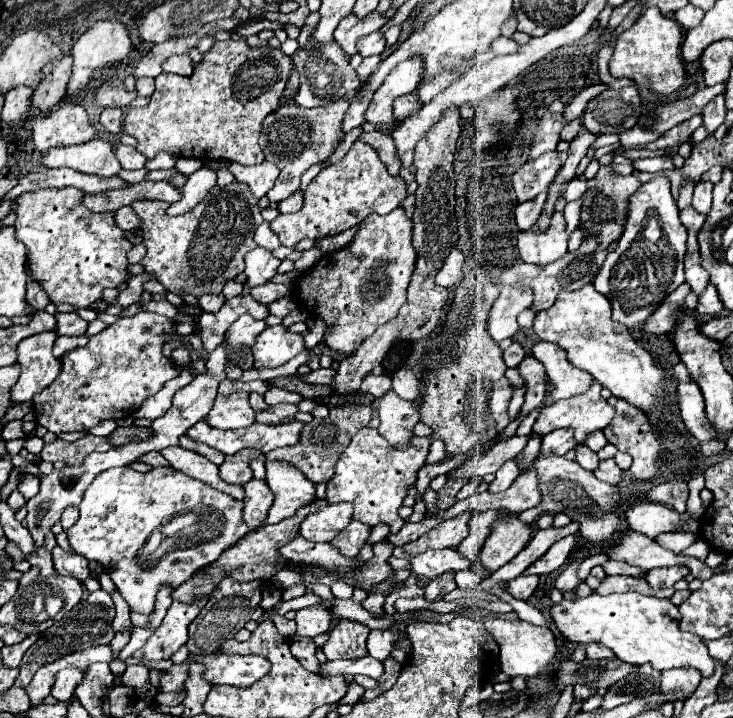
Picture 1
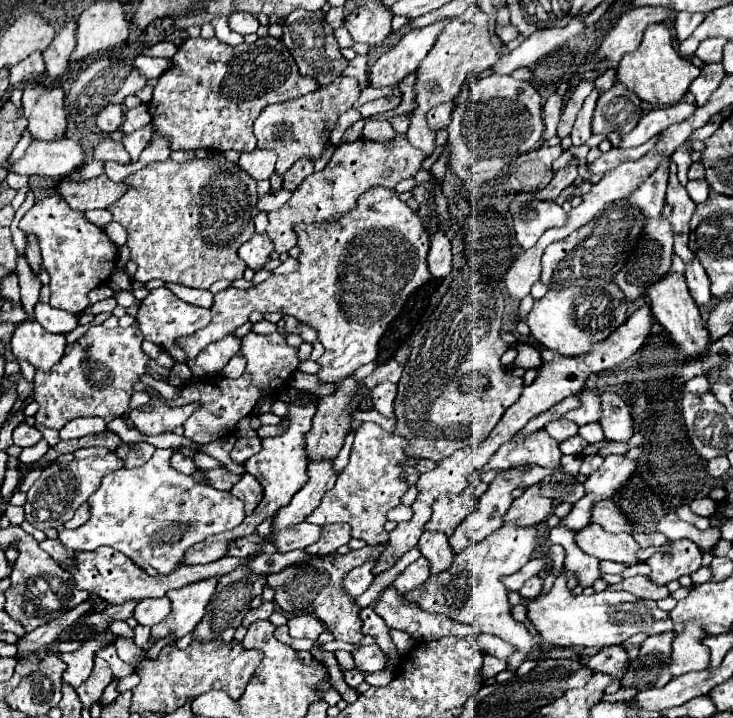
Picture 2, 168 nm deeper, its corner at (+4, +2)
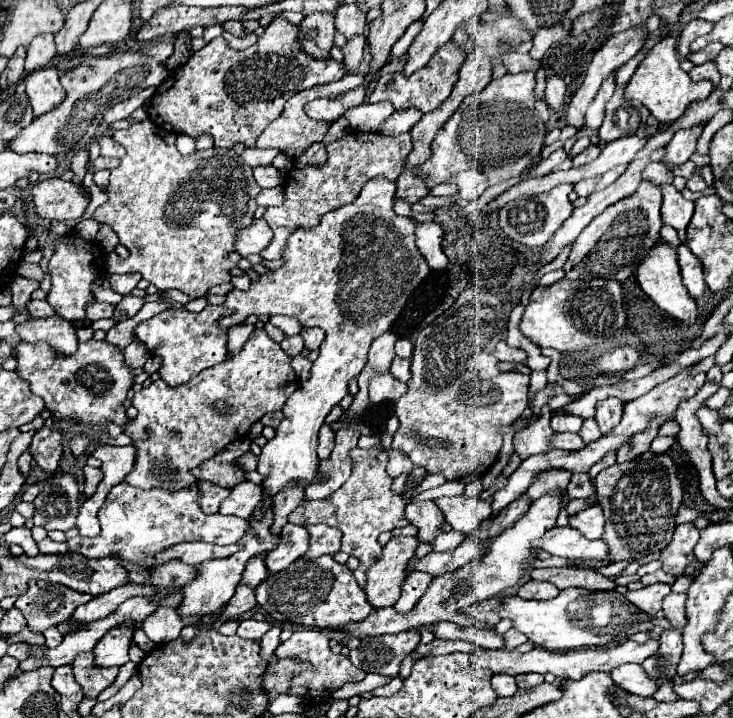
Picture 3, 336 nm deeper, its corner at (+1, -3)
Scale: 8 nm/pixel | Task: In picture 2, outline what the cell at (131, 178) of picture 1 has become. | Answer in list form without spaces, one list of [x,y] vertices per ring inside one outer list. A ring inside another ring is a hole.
[[[92,160],[79,169],[79,175],[82,180],[98,177],[104,173],[104,163],[98,160]]]

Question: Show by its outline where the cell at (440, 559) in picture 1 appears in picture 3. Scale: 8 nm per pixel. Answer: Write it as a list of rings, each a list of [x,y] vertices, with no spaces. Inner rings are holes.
[[[410,573],[402,585],[402,595],[398,599],[398,603],[394,605],[394,609],[398,613],[406,613],[410,609],[414,609],[414,605],[418,603],[418,599],[422,599],[422,595],[426,593],[426,587],[430,585],[430,575],[426,573]]]

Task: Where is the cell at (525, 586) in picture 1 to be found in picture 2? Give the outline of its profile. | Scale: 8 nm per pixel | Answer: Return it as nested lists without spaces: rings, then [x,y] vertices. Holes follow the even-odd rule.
[[[533,576],[533,578],[529,578],[529,580],[523,584],[523,588],[519,590],[519,594],[521,594],[523,598],[535,598],[535,596],[541,594],[541,586],[543,586],[543,580],[541,580],[539,576]]]

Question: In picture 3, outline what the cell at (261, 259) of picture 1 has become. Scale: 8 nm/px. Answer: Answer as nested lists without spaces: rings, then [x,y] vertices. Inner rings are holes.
[[[254,219],[250,227],[238,231],[236,235],[236,251],[246,257],[250,253],[260,253],[272,239],[272,231],[264,219]]]

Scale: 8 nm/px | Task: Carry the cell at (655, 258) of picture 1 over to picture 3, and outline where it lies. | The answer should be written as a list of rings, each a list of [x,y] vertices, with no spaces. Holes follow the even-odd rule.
[[[690,127],[690,131],[678,131],[672,141],[666,145],[666,157],[664,157],[664,165],[672,167],[672,165],[680,165],[686,163],[690,159],[690,155],[694,155],[696,151],[696,141],[700,139],[704,127]]]

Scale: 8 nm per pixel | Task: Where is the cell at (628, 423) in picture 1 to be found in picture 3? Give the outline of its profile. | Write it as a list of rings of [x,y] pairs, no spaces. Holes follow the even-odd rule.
[[[614,397],[598,403],[594,419],[596,419],[602,433],[608,433],[612,427],[616,427],[620,423],[622,407],[624,407],[624,403],[620,399],[614,399]]]

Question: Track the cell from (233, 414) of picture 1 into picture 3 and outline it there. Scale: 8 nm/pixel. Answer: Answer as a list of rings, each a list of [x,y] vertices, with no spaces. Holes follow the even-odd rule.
[[[260,327],[252,331],[240,353],[202,371],[184,385],[168,387],[162,379],[152,381],[150,387],[136,391],[132,397],[138,417],[124,427],[124,433],[132,439],[132,447],[136,447],[136,463],[124,481],[140,489],[162,487],[166,491],[180,491],[180,487],[192,487],[196,479],[188,473],[190,469],[210,459],[222,447],[246,437],[252,423],[260,421],[266,413],[282,411],[296,387],[298,379],[290,365],[290,355]],[[216,401],[226,401],[232,411],[226,415],[216,413],[212,409]]]

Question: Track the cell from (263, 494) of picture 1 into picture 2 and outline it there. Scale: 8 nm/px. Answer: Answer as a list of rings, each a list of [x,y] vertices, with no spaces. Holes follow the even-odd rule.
[[[243,474],[241,480],[231,488],[231,494],[241,498],[245,502],[245,514],[253,514],[253,510],[257,508],[257,504],[261,502],[263,498],[263,488],[261,484],[257,482],[257,478],[251,478],[251,474]]]

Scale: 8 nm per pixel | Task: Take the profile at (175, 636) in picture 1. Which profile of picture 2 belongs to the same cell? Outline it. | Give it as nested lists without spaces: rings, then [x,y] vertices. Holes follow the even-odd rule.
[[[209,578],[203,582],[189,584],[181,590],[169,590],[167,598],[171,600],[173,610],[163,622],[151,628],[149,644],[155,644],[157,640],[171,636],[171,634],[175,638],[183,638],[185,634],[189,634],[203,618],[205,606],[211,594],[215,592],[215,584],[217,584],[217,578]]]

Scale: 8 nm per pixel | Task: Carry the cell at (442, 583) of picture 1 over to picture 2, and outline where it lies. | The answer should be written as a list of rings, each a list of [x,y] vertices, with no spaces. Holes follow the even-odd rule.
[[[425,532],[419,538],[417,546],[419,546],[421,554],[425,558],[429,558],[431,574],[439,574],[447,570],[447,566],[451,566],[455,552],[451,552],[451,546],[449,546],[449,540],[447,540],[445,534],[439,534],[439,532],[429,534],[429,532]]]

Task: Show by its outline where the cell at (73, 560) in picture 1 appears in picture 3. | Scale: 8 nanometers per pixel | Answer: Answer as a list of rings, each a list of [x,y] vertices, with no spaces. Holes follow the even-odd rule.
[[[50,537],[42,539],[42,541],[38,543],[38,549],[40,549],[40,553],[48,553],[48,555],[58,555],[58,553],[66,553],[66,551],[68,551],[66,543],[56,543],[56,541],[52,541]]]

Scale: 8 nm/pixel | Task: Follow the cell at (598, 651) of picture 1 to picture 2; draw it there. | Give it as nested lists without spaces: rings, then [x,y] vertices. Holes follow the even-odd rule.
[[[607,646],[603,650],[599,650],[597,654],[593,654],[587,662],[589,668],[603,672],[603,674],[611,674],[611,676],[623,676],[625,668],[629,664],[627,652],[621,646]]]

